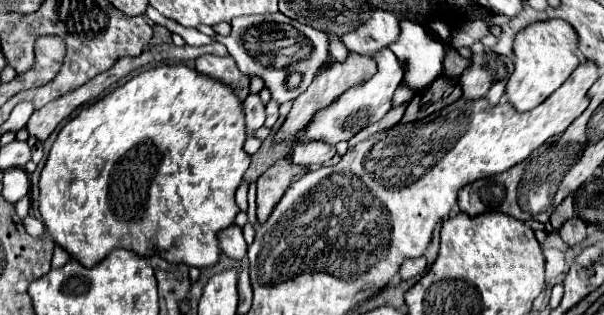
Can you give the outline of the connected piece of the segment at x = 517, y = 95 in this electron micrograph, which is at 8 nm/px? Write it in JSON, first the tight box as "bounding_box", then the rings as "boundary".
{"bounding_box":[506,19,580,111],"boundary":[[[550,19],[528,25],[514,39],[514,71],[506,85],[506,101],[510,101],[516,111],[530,111],[540,105],[550,93],[554,93],[570,73],[580,65],[578,57],[578,37],[566,21]]]}

